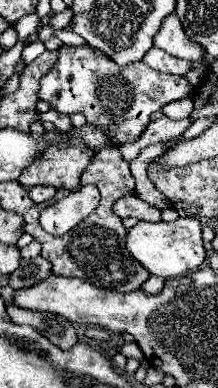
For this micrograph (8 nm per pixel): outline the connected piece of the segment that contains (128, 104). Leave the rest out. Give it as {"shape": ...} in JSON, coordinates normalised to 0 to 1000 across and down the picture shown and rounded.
{"shape":[[[275,116],[266,157],[183,204],[174,250],[229,265],[266,291],[385,291],[404,317],[431,317],[505,348],[532,374],[560,374],[578,363],[624,363],[651,348],[706,286],[826,250],[881,245],[881,235],[890,224],[853,198],[688,183],[651,157],[606,162],[596,173],[541,173],[505,147],[413,116]]]}

